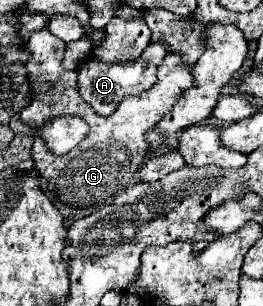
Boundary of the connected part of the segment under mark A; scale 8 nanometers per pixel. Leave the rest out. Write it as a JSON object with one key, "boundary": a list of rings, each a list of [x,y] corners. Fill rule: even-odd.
{"boundary":[[[150,42],[148,48],[134,62],[128,62],[128,64],[100,62],[96,58],[90,58],[82,62],[82,66],[78,68],[78,92],[94,108],[96,114],[110,116],[124,96],[132,96],[132,94],[140,96],[156,82],[156,66],[164,58],[164,54],[166,54],[166,48],[162,44]]]}

